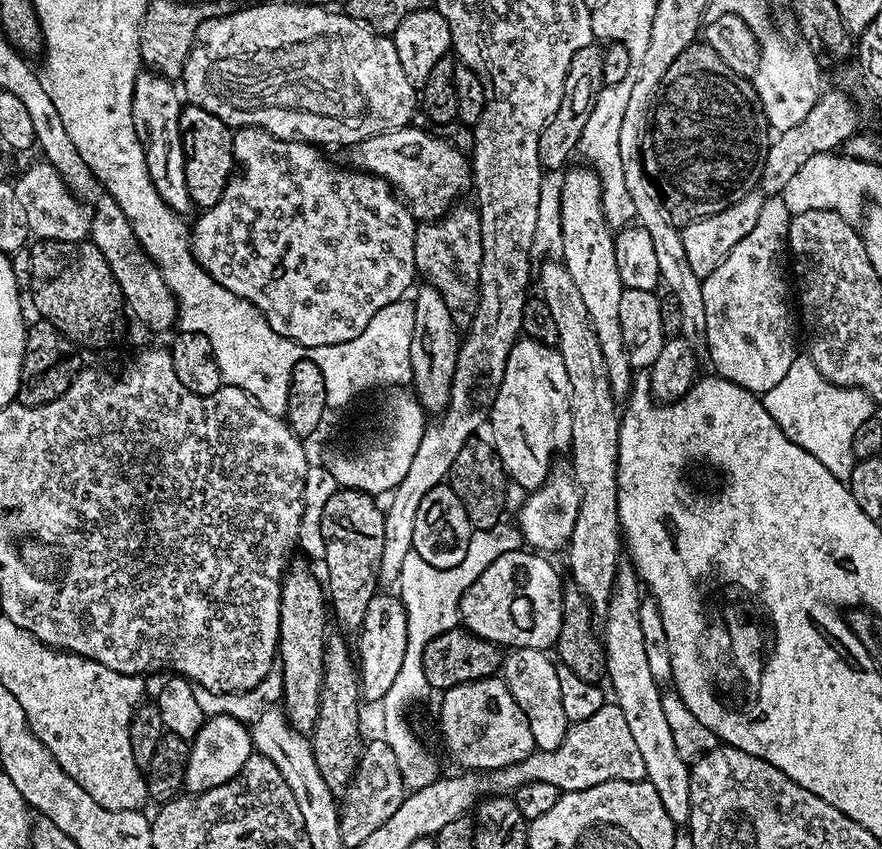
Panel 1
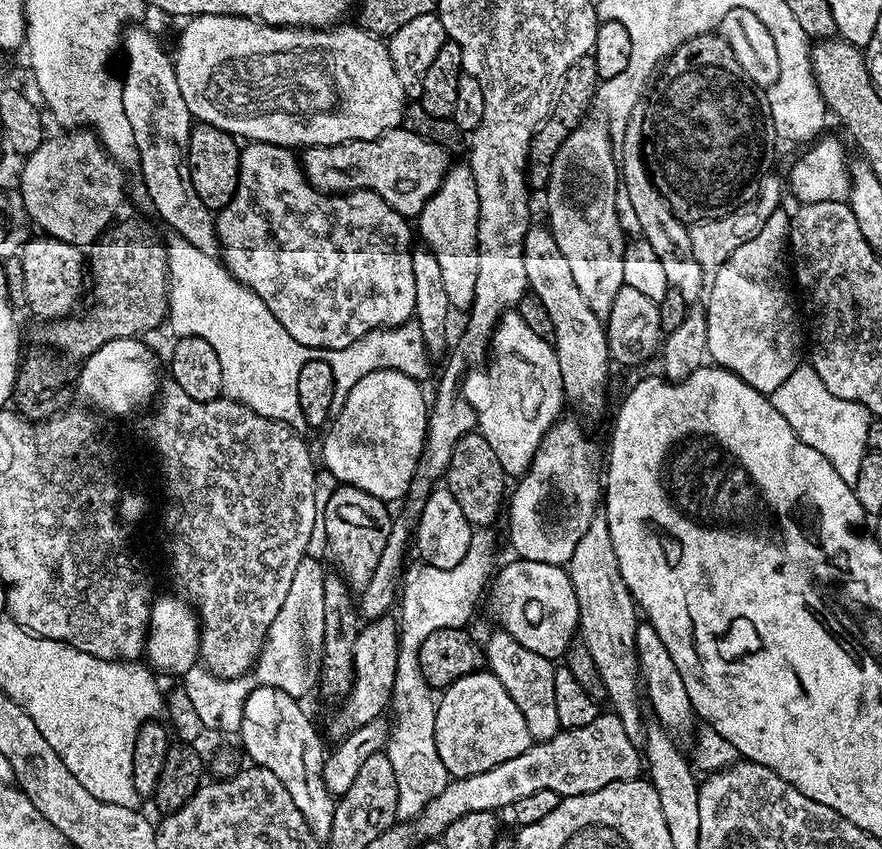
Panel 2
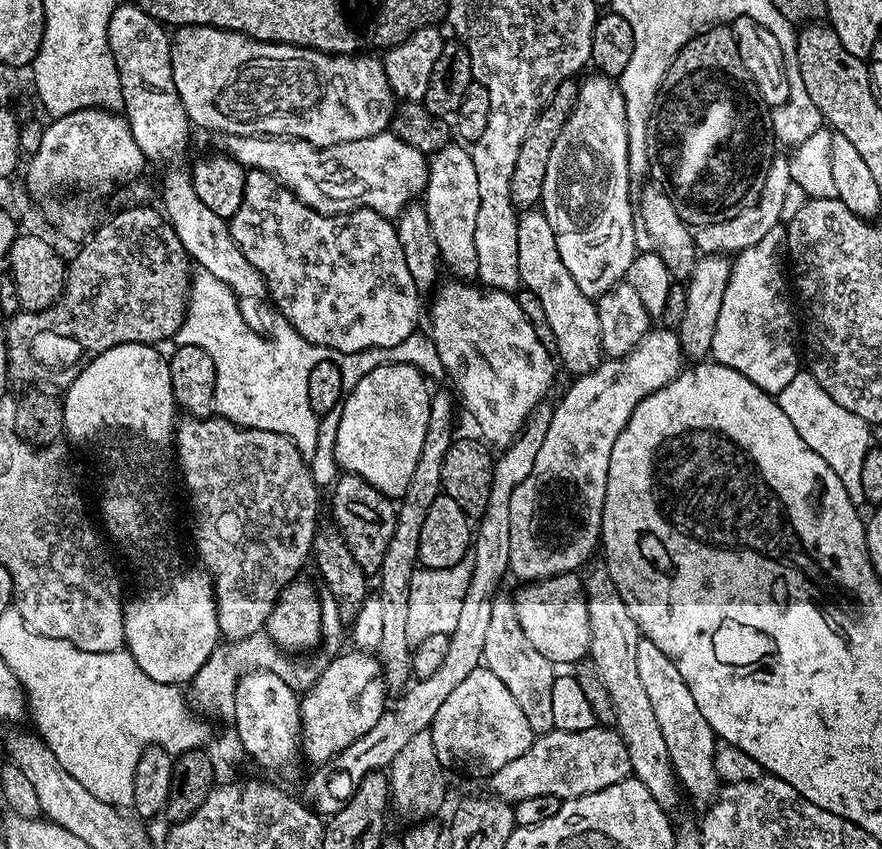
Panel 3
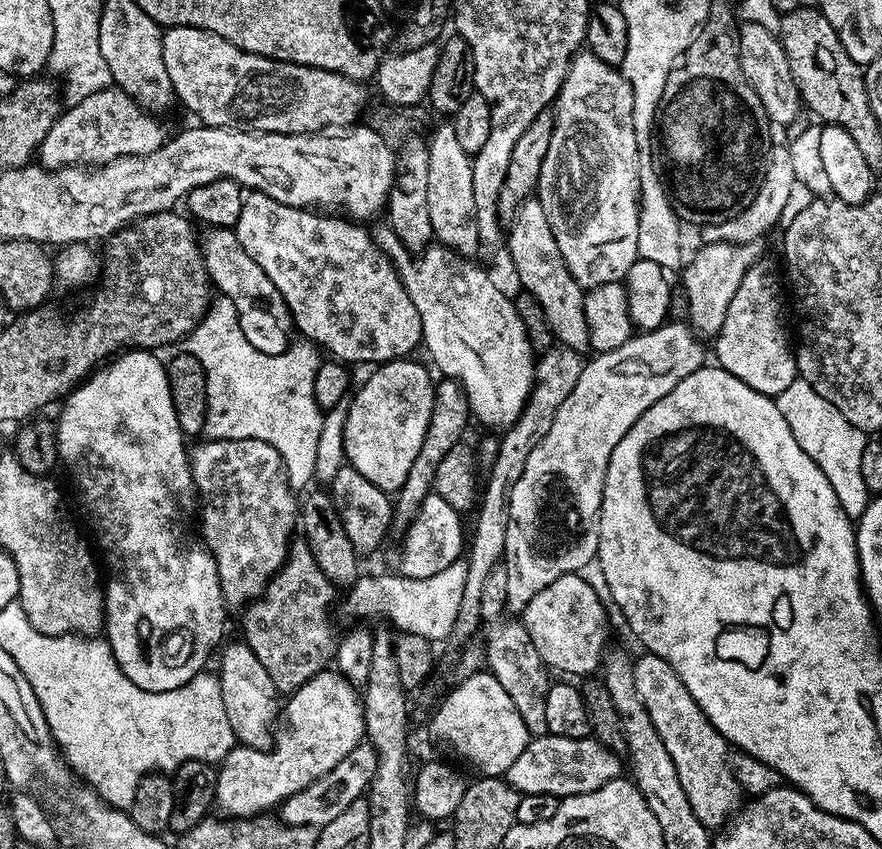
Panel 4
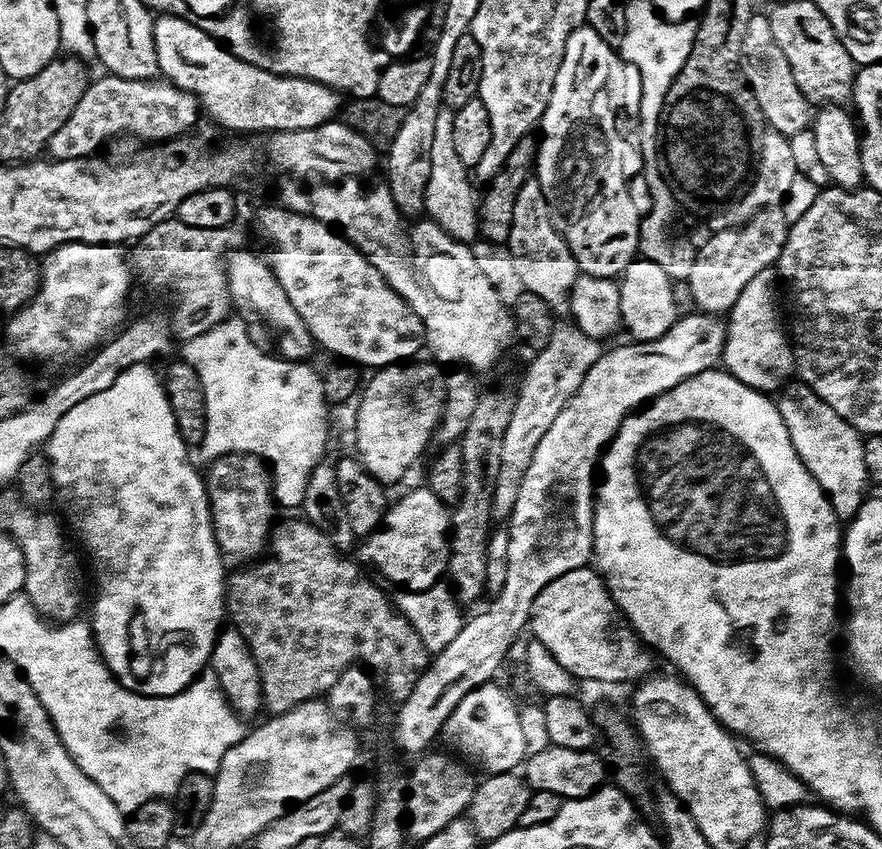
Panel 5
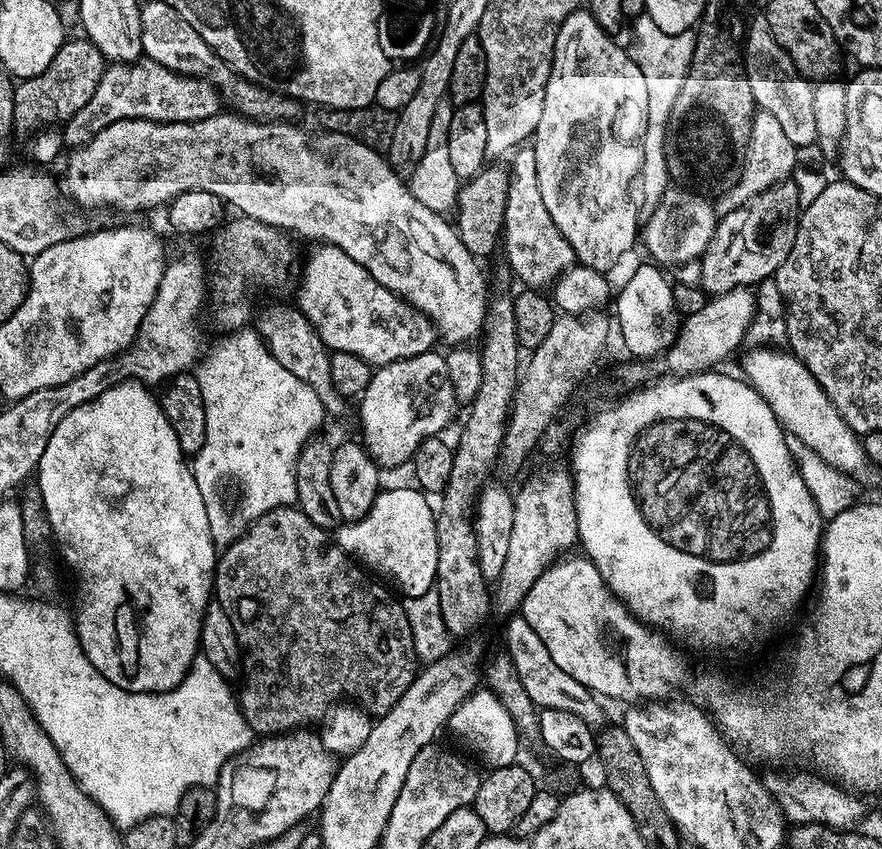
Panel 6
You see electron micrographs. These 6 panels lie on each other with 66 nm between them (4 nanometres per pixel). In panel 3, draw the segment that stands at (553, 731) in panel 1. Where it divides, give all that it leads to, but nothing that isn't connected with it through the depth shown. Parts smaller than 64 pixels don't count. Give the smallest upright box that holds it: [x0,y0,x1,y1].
[482,594,557,734]

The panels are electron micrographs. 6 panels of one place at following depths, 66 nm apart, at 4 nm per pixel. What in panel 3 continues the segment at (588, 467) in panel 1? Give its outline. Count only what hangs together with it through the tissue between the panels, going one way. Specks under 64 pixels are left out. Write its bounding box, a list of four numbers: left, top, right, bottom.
[518,210,678,810]

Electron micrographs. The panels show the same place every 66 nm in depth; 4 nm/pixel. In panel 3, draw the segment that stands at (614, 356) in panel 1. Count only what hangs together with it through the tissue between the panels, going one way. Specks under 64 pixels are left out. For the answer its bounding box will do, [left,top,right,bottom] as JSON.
[540,74,638,298]

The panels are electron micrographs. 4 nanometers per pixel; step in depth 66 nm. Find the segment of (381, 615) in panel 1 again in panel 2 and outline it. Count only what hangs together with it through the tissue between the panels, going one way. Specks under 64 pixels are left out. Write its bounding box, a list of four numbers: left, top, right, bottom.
[332,614,400,738]

